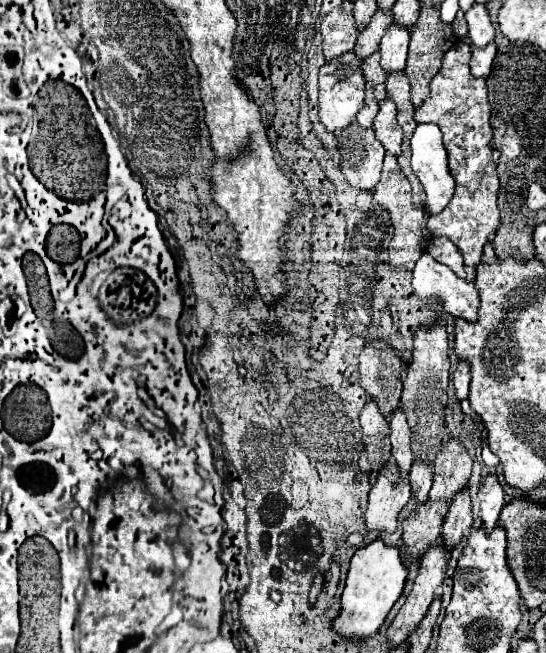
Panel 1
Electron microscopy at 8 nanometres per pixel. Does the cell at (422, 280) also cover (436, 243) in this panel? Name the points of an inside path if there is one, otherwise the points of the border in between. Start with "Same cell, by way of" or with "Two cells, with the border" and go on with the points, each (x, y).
Two cells, with the border (427, 251), (437, 262), (451, 268), (459, 278), (469, 279)

